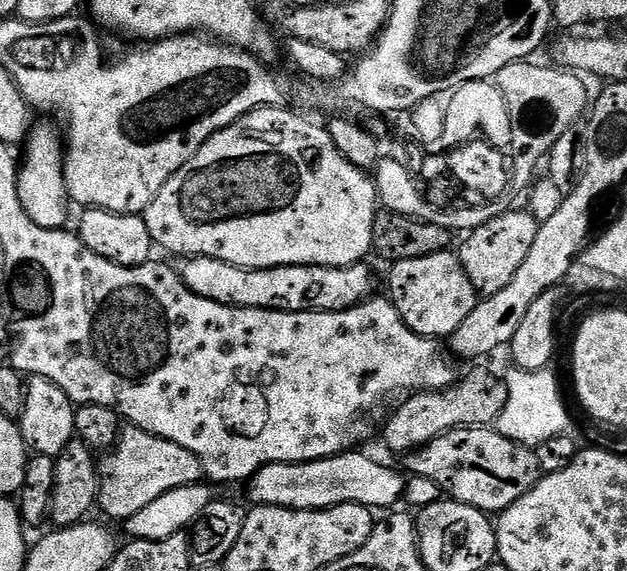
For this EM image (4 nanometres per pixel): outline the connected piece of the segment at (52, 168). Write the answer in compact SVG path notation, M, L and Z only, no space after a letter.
M34 124L30 128L29 136L23 146L25 162L22 160L17 174L17 190L19 199L23 203L25 213L39 227L48 229L64 229L69 217L69 192L65 182L65 151L63 137L57 134L53 125Z

